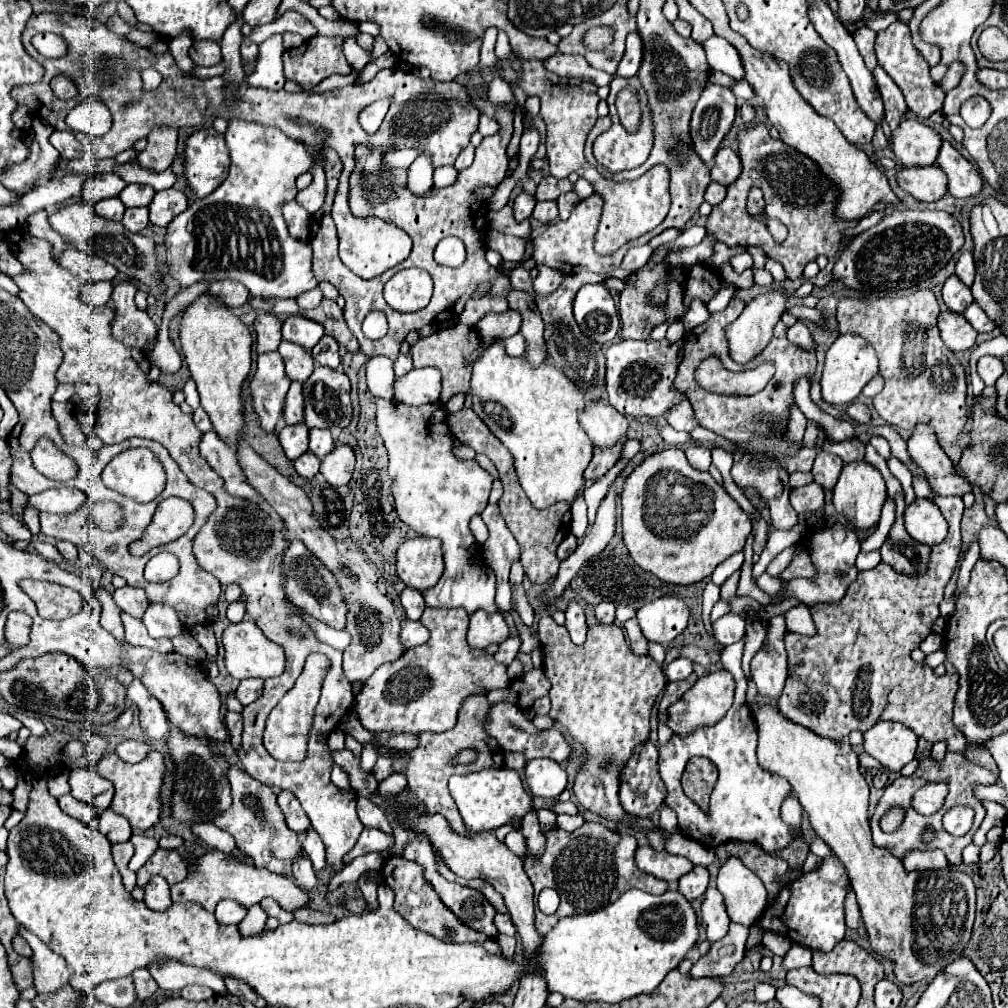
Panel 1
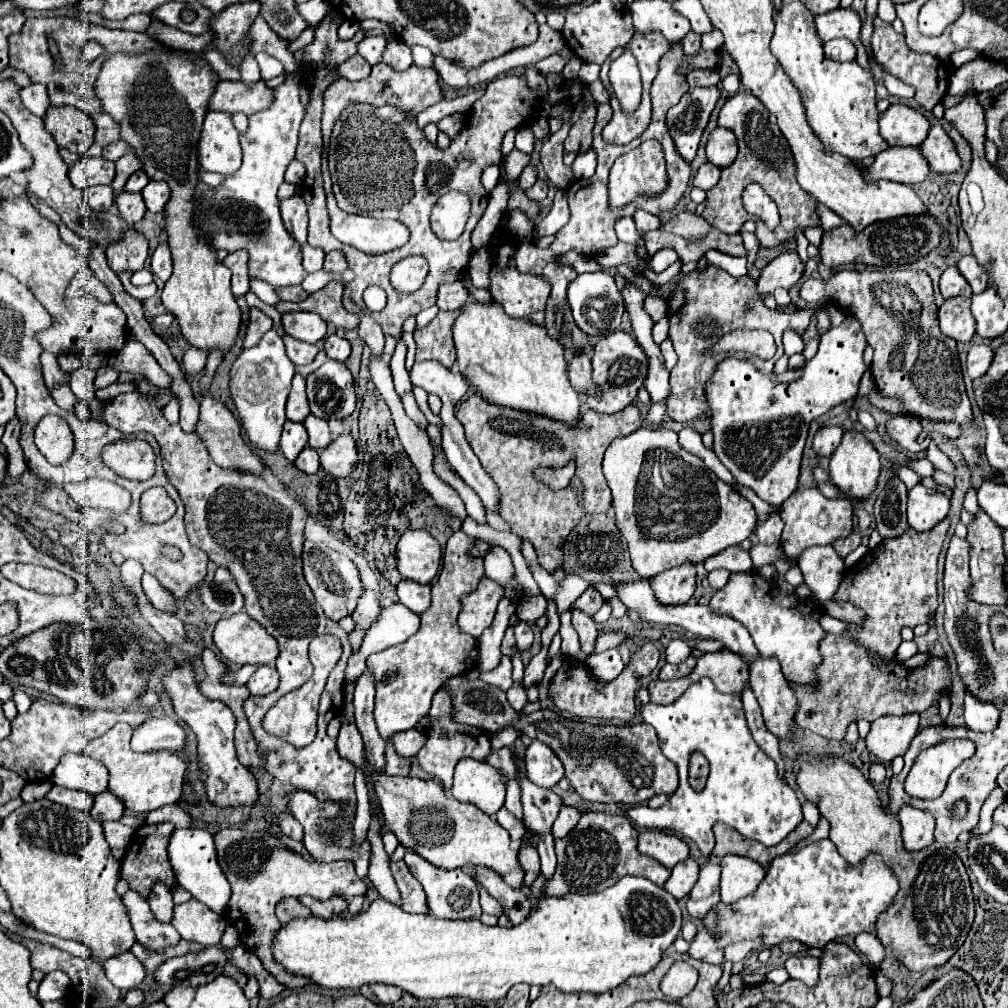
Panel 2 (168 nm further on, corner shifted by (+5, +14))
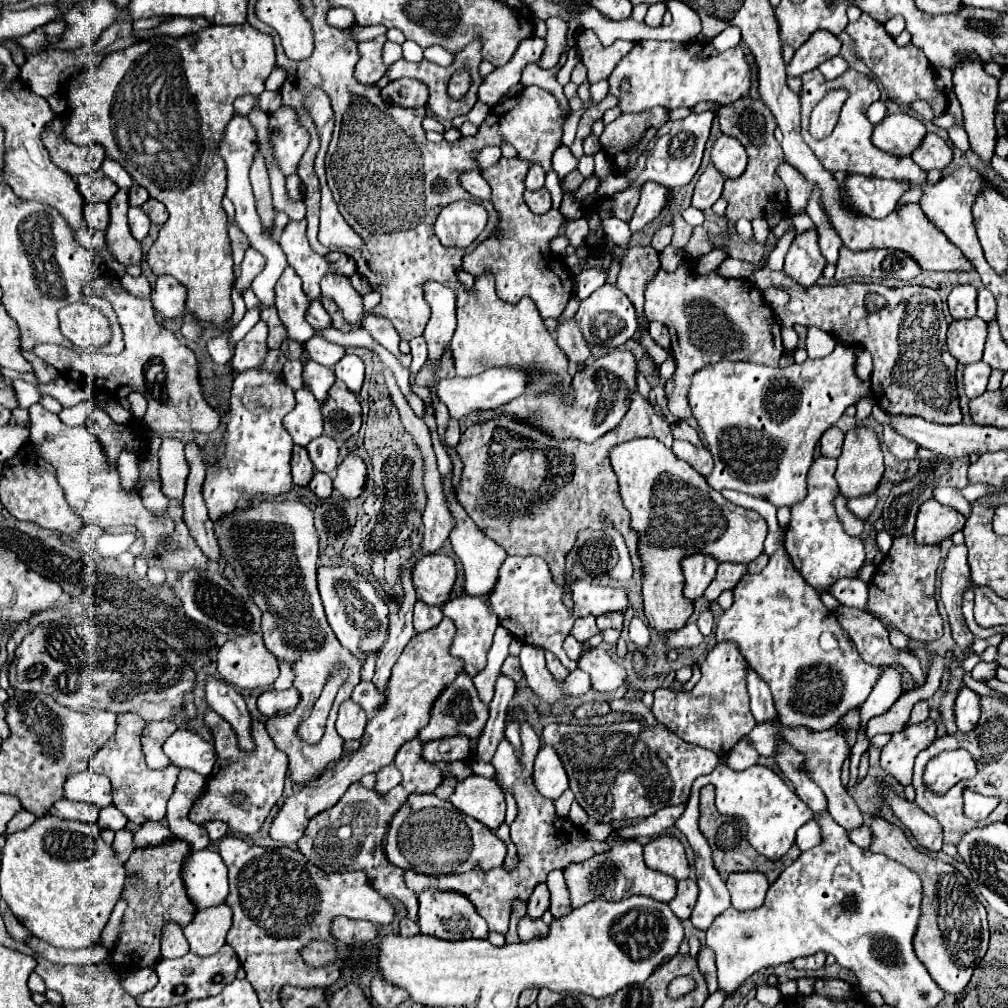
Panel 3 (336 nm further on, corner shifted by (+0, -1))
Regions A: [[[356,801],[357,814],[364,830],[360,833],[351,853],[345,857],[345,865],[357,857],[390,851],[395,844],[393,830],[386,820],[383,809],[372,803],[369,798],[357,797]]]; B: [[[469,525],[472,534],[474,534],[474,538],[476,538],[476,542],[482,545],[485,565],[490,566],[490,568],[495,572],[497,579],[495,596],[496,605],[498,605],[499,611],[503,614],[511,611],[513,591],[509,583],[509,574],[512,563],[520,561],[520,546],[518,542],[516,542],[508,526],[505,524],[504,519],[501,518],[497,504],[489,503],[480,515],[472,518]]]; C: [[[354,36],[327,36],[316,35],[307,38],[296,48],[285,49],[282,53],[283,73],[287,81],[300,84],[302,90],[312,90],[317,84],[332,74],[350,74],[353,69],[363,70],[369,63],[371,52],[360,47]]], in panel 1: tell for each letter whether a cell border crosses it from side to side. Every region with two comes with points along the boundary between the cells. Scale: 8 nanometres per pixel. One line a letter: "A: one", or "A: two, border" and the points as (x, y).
A: two, border (364, 827), (376, 827), (391, 833)
B: two, border (479, 515), (488, 530), (488, 535), (483, 545)
C: two, border (344, 38), (340, 43), (340, 51), (353, 68)

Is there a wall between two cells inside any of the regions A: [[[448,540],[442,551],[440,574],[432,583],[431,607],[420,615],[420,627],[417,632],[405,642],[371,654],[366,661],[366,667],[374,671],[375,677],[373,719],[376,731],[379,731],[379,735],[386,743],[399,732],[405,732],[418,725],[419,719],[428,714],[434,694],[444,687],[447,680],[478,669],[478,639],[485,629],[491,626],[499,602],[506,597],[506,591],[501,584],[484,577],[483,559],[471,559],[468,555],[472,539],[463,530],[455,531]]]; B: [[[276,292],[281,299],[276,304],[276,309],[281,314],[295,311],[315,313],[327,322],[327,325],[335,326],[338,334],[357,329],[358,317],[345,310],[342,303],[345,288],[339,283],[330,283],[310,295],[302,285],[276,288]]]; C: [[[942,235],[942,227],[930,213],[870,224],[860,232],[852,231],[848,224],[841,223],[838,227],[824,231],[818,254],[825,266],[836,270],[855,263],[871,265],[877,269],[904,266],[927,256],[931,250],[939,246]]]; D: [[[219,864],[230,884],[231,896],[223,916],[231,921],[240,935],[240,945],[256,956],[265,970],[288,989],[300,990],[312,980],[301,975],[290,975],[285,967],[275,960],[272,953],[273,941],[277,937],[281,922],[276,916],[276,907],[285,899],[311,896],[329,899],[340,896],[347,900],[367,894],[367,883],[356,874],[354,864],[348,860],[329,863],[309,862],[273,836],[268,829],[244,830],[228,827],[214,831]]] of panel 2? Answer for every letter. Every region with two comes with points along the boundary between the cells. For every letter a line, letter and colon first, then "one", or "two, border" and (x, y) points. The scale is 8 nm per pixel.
A: two, border (483, 577), (470, 591), (459, 598), (460, 608), (457, 614), (458, 629), (477, 639)
B: two, border (309, 296), (298, 302), (281, 301)
C: one
D: one

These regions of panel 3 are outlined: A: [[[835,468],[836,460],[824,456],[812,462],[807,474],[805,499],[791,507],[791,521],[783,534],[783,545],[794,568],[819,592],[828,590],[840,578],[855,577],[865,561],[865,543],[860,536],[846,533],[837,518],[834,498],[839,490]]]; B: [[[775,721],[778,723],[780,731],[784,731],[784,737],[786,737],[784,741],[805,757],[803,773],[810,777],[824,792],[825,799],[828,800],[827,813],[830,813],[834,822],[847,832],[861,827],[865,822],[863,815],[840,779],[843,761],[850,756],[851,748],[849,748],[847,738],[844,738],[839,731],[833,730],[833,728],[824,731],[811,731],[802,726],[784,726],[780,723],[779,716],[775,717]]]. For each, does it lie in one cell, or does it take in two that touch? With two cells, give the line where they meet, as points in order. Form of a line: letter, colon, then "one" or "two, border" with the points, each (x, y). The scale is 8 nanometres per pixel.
A: one
B: one

